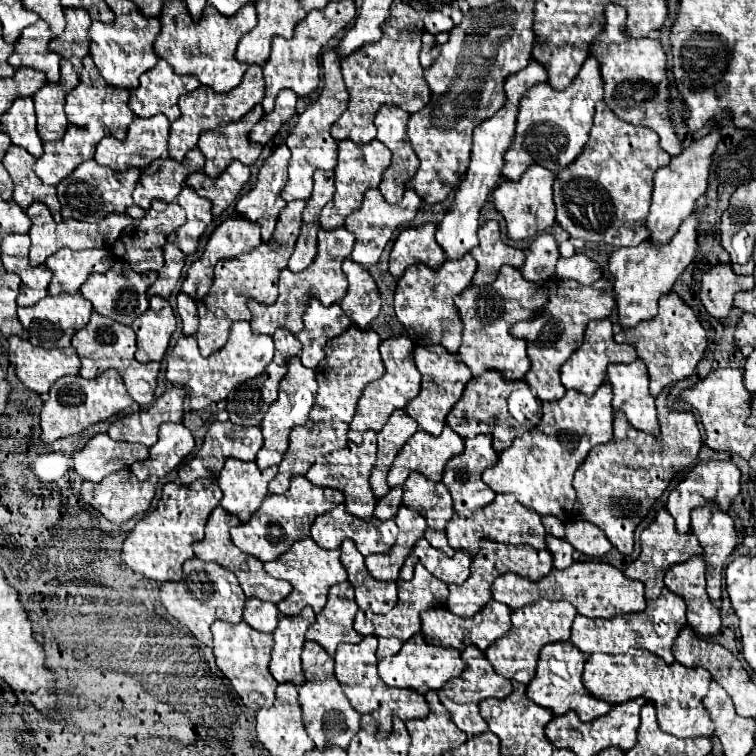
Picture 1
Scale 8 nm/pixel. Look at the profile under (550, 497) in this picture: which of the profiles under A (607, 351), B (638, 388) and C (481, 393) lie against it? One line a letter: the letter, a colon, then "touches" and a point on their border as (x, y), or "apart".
A: touches (586, 394)
B: touches (612, 395)
C: touches (515, 439)

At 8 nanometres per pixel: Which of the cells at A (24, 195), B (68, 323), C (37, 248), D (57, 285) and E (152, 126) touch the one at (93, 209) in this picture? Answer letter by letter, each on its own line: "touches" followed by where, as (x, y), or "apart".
A: touches (59, 202)
B: apart
C: touches (91, 221)
D: apart
E: touches (115, 168)

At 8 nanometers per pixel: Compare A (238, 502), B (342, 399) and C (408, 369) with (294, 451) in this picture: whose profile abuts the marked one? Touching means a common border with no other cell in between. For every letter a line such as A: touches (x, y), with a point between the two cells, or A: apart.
A: touches (271, 479)
B: touches (329, 419)
C: touches (347, 432)

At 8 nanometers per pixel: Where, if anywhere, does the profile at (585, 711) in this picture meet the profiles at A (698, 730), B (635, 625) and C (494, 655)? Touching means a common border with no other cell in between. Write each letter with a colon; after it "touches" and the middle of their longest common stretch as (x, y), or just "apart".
A: touches (587, 689)
B: touches (577, 647)
C: touches (538, 657)

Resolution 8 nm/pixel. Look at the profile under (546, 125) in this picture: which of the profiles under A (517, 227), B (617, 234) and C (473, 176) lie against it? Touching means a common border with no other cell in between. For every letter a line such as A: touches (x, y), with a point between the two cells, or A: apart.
A: touches (528, 168)
B: touches (587, 139)
C: touches (515, 125)

